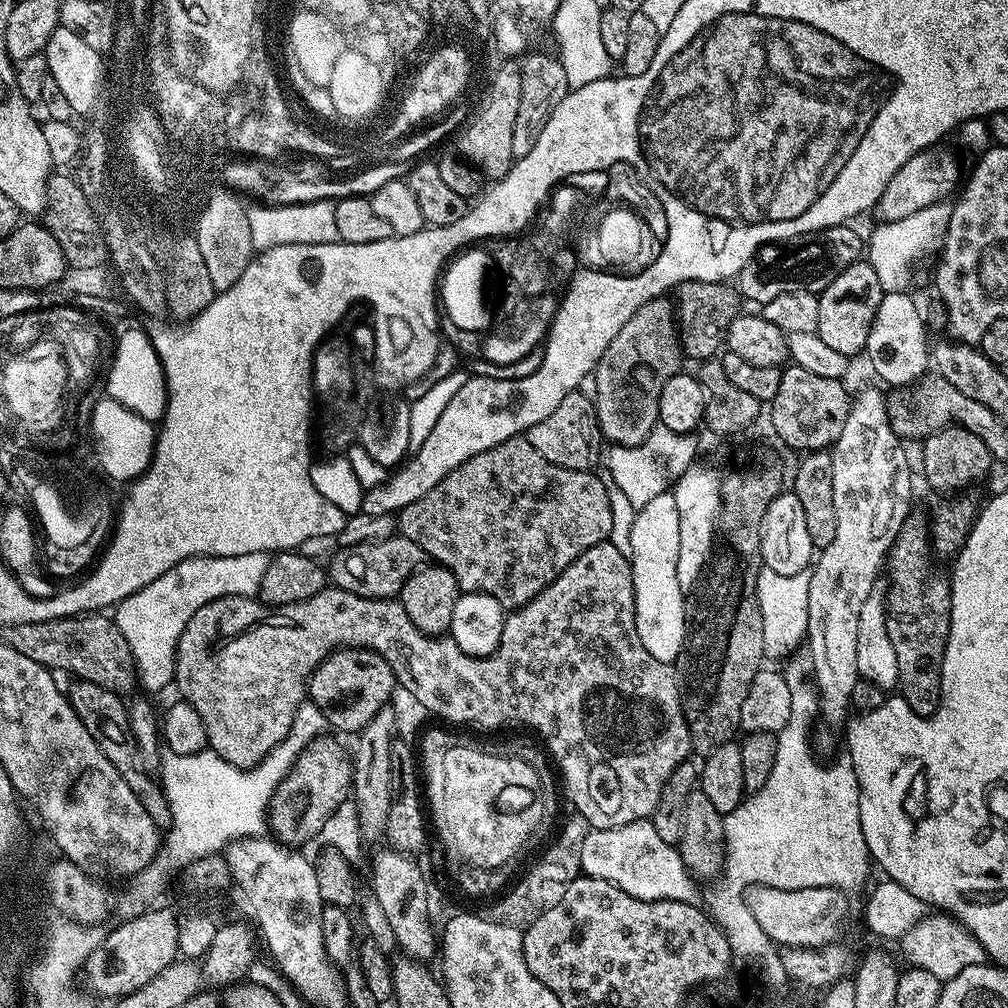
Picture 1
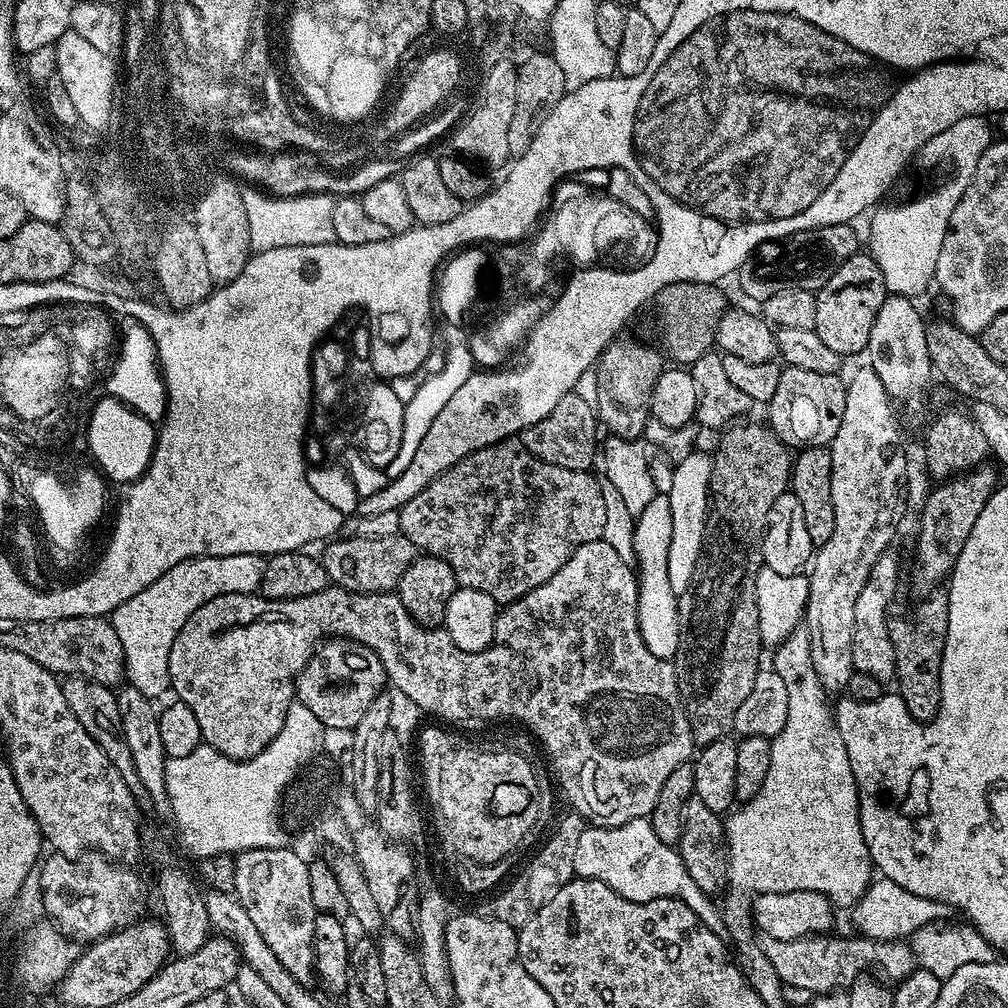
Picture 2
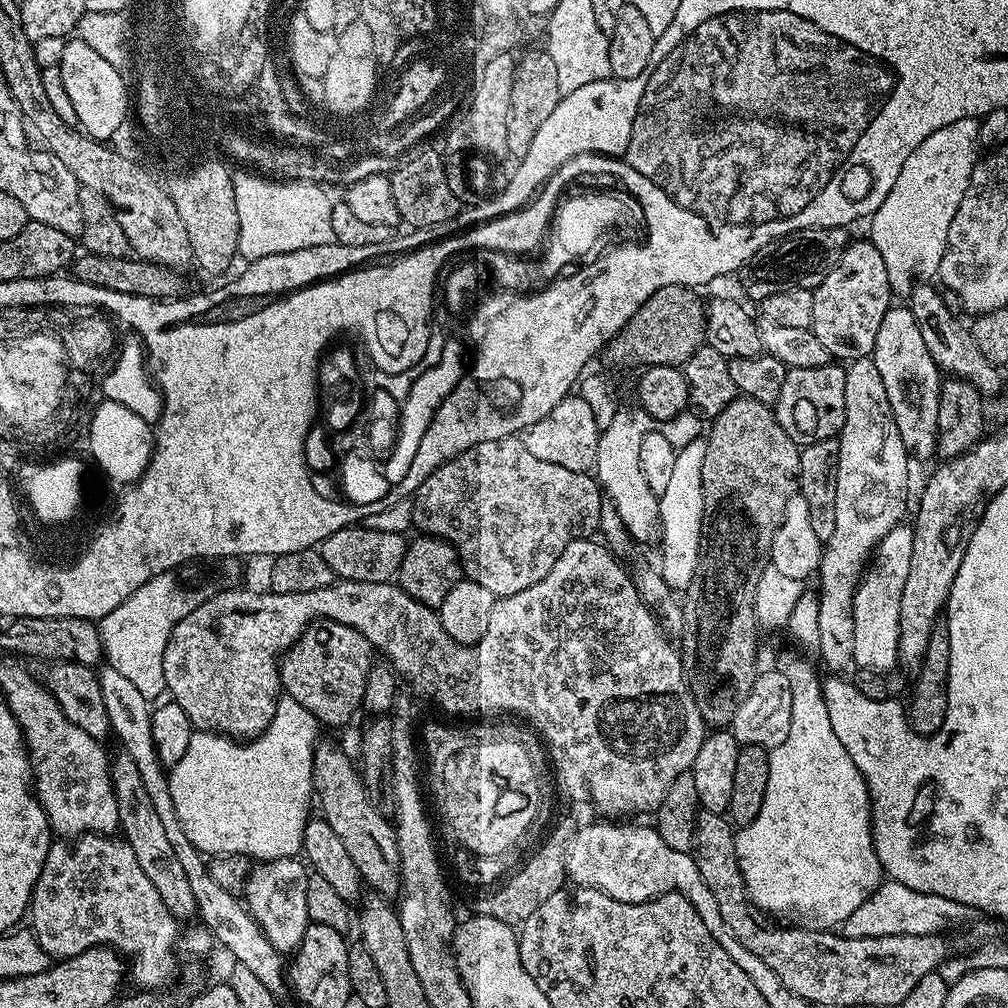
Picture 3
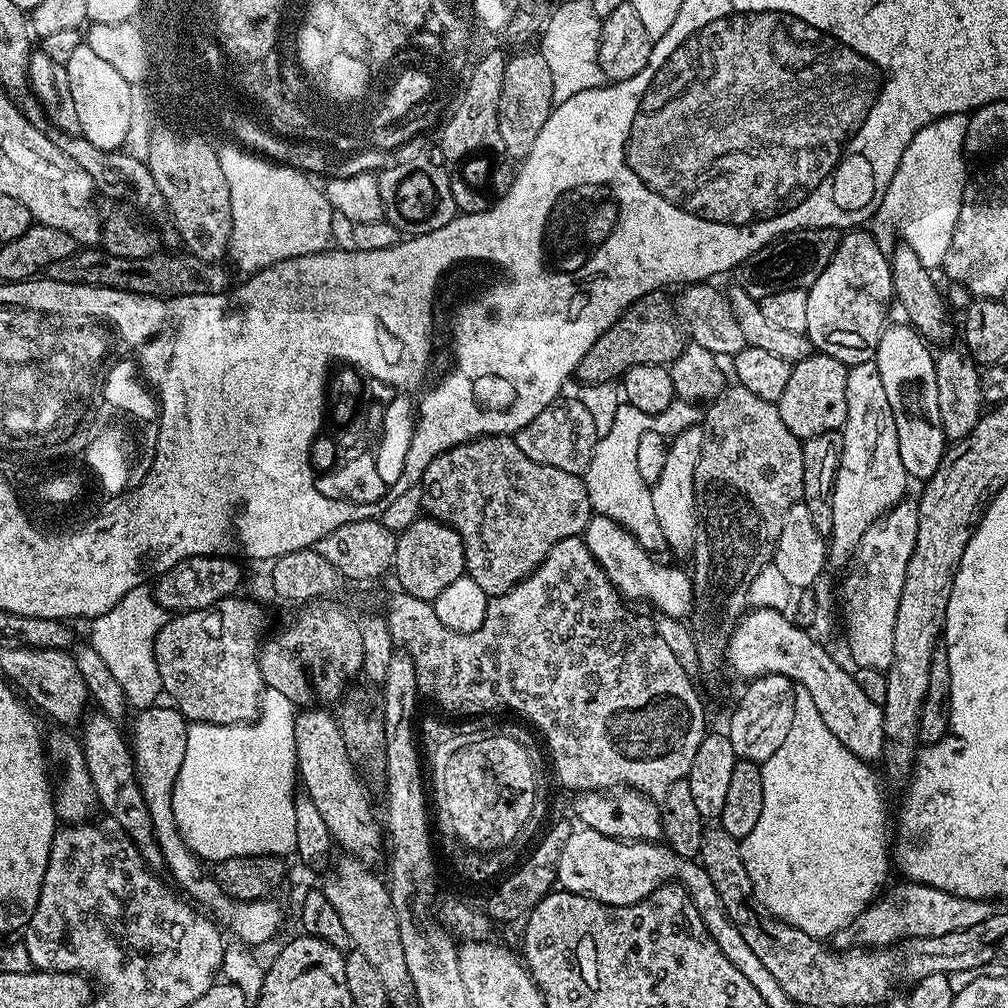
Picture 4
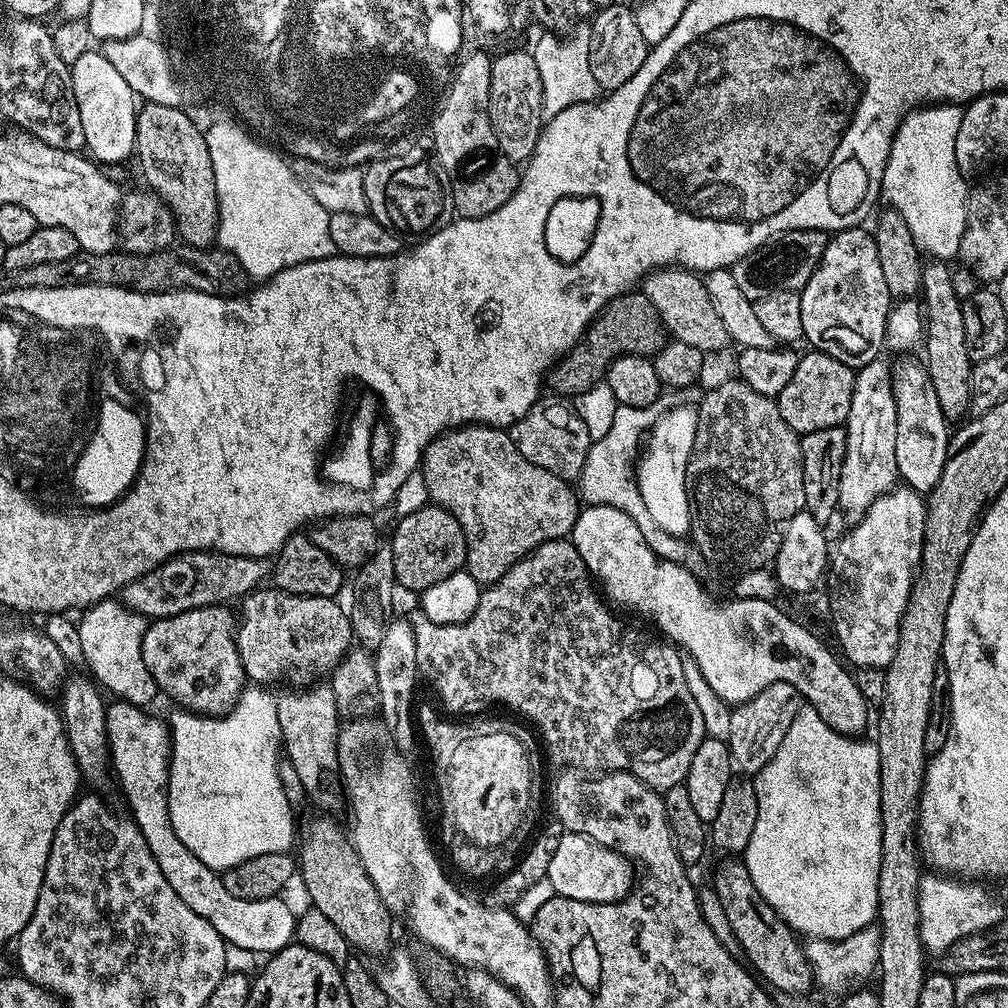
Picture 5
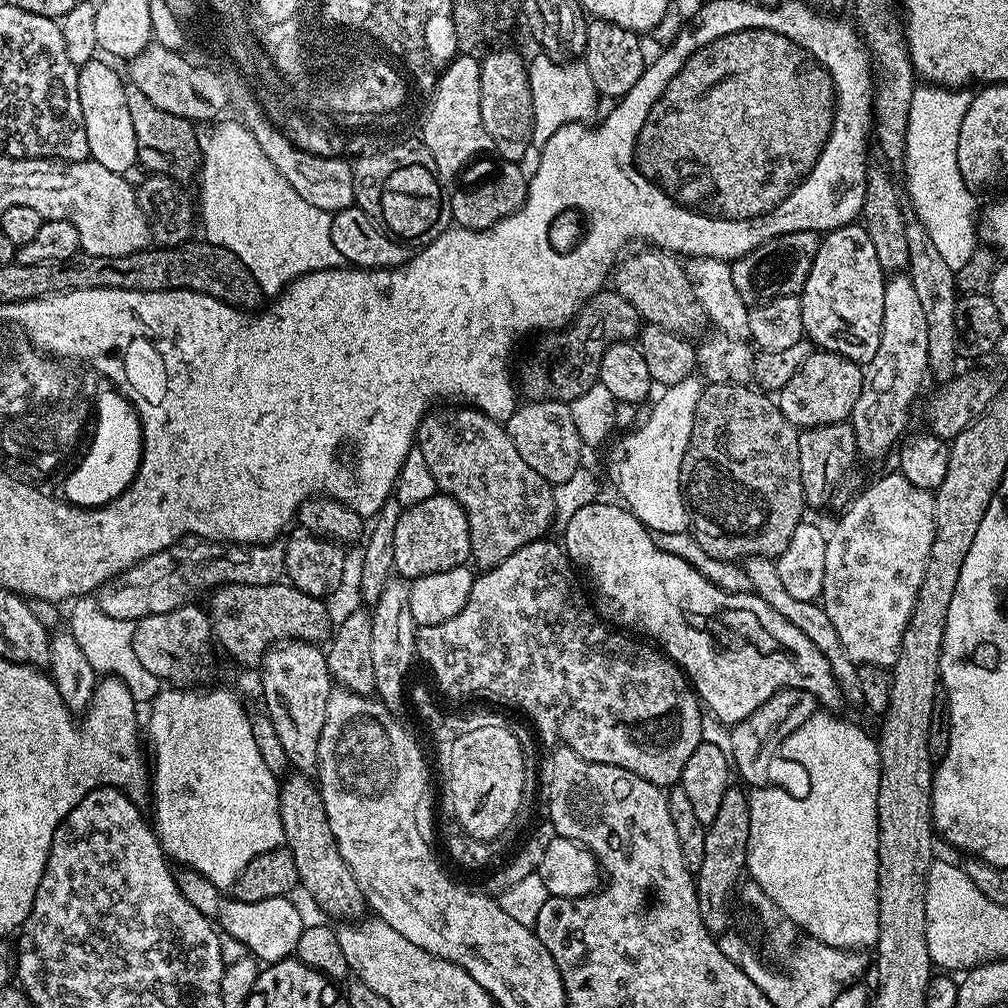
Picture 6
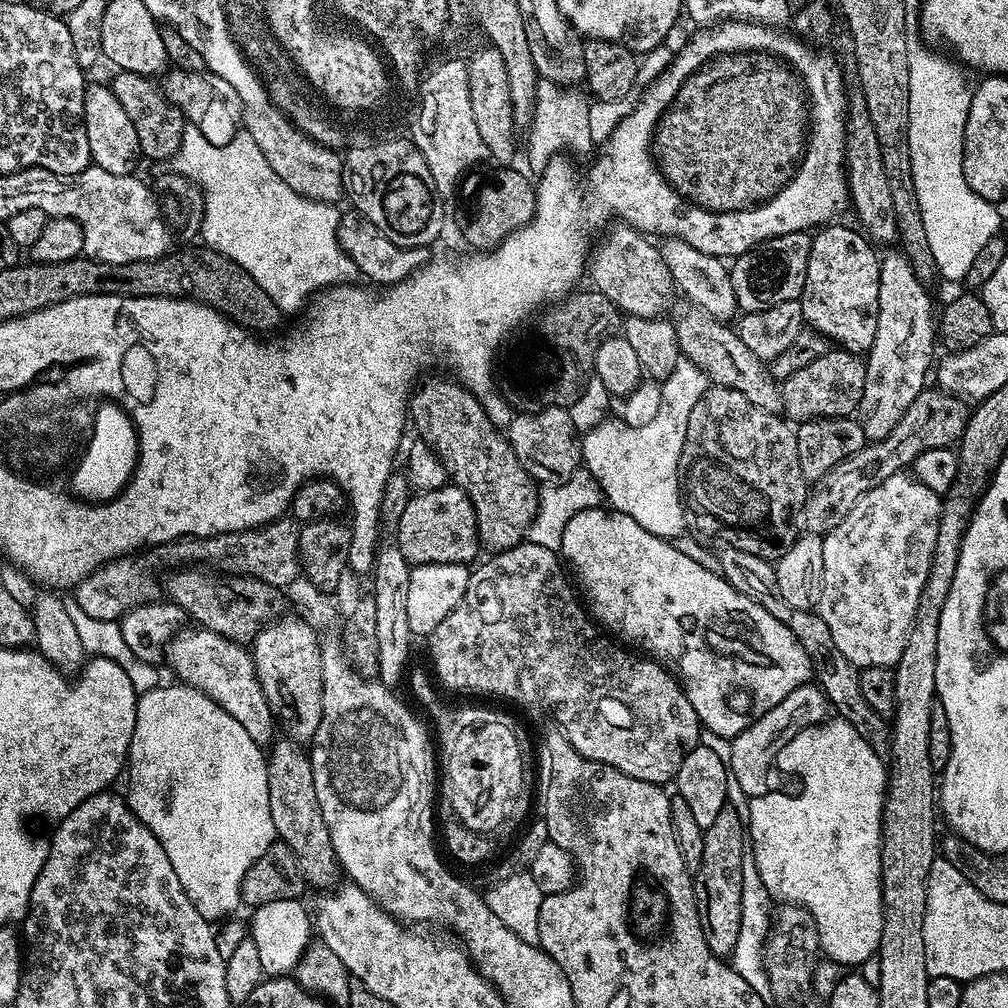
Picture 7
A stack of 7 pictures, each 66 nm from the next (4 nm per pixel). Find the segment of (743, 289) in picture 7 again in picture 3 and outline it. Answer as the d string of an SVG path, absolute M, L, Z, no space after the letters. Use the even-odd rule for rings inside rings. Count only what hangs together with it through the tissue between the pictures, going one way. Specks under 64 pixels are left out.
M803 228L797 232L791 232L780 237L779 240L771 240L766 246L762 246L753 254L747 265L748 277L744 280L744 288L753 302L759 302L766 295L764 284L776 286L783 281L785 285L793 288L815 289L838 266L842 254L849 246L849 229L842 228Z

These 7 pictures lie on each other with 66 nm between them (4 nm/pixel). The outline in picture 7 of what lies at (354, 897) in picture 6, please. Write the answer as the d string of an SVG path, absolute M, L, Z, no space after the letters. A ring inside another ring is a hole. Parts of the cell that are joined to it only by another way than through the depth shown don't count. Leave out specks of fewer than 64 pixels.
M279 740L271 745L266 756L270 818L274 818L274 830L277 837L294 850L294 858L298 858L305 881L319 890L331 889L337 883L338 865L330 842L330 830L326 830L326 821L322 818L322 806L318 806L318 794L314 794L312 757L295 740Z

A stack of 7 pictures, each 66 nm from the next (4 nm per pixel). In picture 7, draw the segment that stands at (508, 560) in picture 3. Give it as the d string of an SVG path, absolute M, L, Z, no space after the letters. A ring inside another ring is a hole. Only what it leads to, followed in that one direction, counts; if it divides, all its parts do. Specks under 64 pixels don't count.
M432 376L424 385L421 383L413 391L410 397L411 427L413 424L416 427L415 435L425 440L434 450L434 454L438 454L442 466L446 466L449 481L461 488L470 498L478 522L481 545L492 554L505 552L529 535L529 528L540 504L537 481L533 480L518 462L514 450L508 444L507 435L496 428L494 422L490 422L479 398L455 379L447 379Z

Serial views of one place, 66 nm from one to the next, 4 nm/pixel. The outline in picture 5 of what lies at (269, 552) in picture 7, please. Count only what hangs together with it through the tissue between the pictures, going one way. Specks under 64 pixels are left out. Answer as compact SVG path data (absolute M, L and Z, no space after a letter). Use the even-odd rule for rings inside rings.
M211 550L182 552L126 585L122 589L122 603L139 616L164 620L167 616L205 608L211 604L227 605L232 602L228 600L235 601L247 596L249 592L255 592L265 583L267 576L269 579L269 561L258 556L235 556Z

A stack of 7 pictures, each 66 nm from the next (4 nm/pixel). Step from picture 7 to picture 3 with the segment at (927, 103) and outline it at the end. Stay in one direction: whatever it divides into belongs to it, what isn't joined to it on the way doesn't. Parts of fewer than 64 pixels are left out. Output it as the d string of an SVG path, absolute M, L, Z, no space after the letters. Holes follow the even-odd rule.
M962 118L962 122L950 122L942 130L934 130L902 162L894 187L886 194L886 202L870 217L872 245L886 262L886 274L893 293L911 293L912 276L932 278L940 271L942 254L946 250L946 238L950 234L950 222L958 214L958 206L966 194L970 174L978 159L980 122L977 118Z

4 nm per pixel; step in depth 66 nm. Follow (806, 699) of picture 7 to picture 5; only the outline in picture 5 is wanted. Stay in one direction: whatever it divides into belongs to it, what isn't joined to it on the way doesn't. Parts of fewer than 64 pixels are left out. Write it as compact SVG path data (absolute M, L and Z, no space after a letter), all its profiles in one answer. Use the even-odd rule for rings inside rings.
M774 682L766 686L754 698L746 703L733 707L730 718L730 734L726 741L732 752L732 763L741 773L755 774L763 770L766 762L782 746L782 738L786 738L786 730L790 730L790 722L794 722L794 714L802 706L799 690L787 682Z

